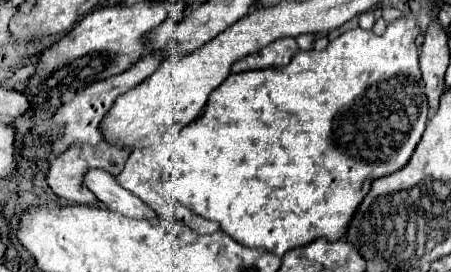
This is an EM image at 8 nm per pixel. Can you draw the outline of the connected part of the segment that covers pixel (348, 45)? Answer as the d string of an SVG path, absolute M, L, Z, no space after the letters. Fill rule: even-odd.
M398 18L396 22L388 24L388 28L382 36L376 36L374 32L356 28L356 30L348 30L342 36L338 36L336 40L332 40L324 50L312 48L312 50L296 52L288 66L230 74L208 96L206 108L200 118L196 118L196 120L192 120L194 122L188 122L188 124L184 122L184 126L174 124L172 128L158 130L158 139L160 141L167 139L167 161L160 162L159 169L154 169L152 188L164 198L176 200L176 202L188 206L198 216L218 222L222 232L226 232L230 238L234 238L238 244L242 244L246 248L266 248L268 252L282 256L284 252L304 246L316 238L326 238L330 242L340 240L342 232L346 232L346 224L350 222L354 208L358 208L358 204L362 202L362 196L366 196L366 192L370 190L372 180L400 170L410 160L410 156L412 156L412 152L426 128L428 102L426 102L424 84L422 84L422 76L420 76L420 66L418 66L416 36L418 36L416 20Z

